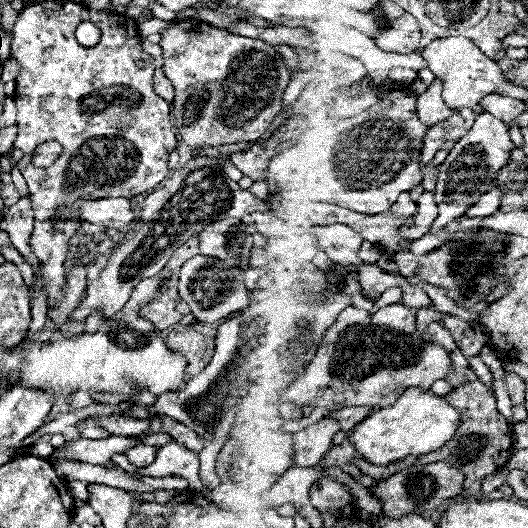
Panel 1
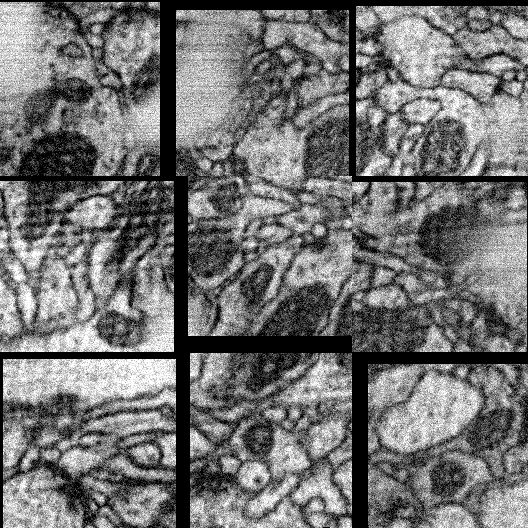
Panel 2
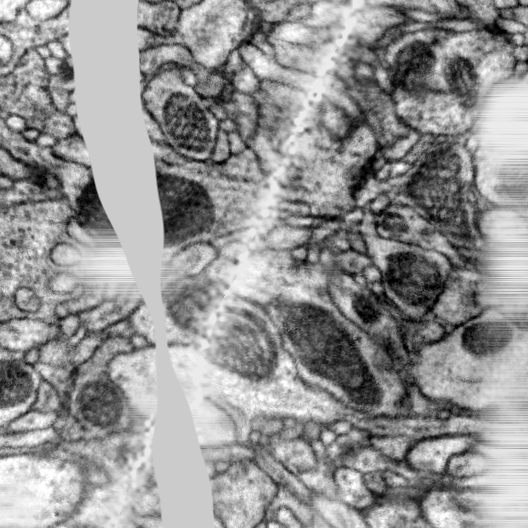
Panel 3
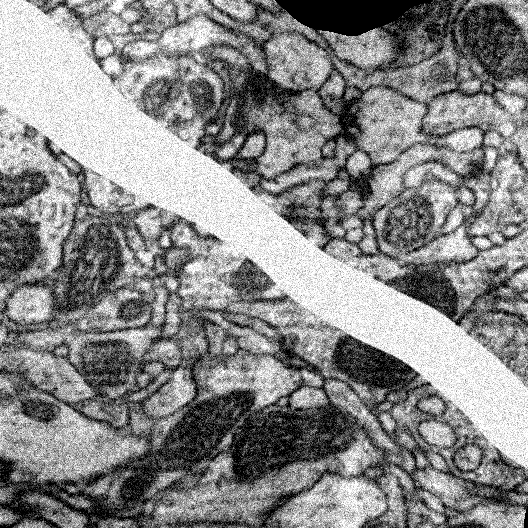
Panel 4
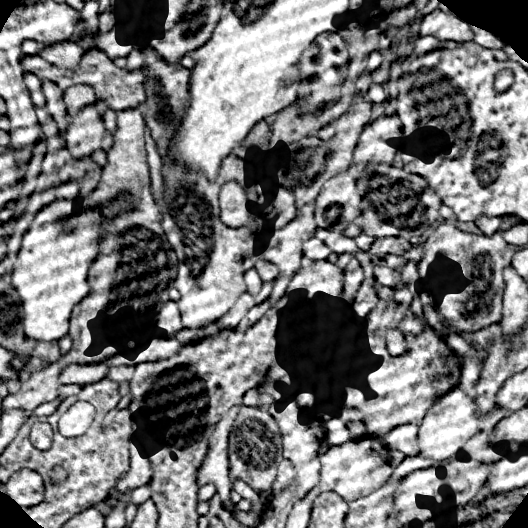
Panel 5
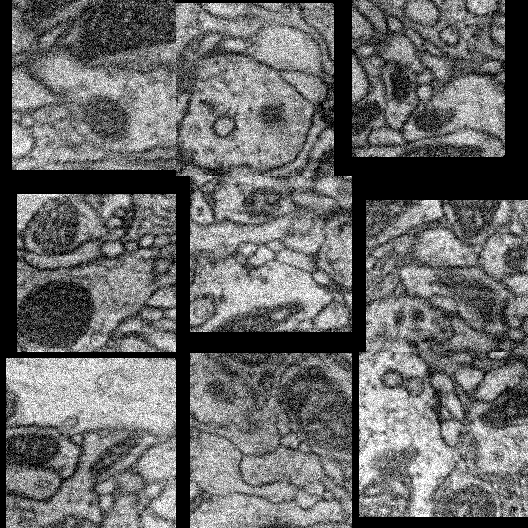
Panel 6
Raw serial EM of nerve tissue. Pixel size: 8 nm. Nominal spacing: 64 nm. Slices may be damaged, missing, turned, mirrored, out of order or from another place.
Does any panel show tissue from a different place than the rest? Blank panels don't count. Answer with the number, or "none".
none

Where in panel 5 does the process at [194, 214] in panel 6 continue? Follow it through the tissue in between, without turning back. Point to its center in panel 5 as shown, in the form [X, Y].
[313, 248]

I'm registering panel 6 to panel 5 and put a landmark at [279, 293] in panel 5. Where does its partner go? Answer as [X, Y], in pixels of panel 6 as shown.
[258, 231]

